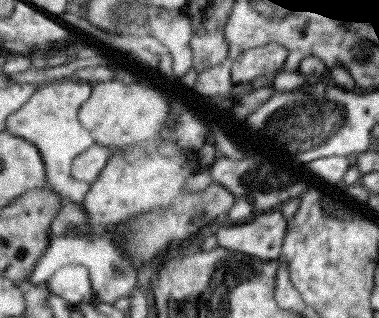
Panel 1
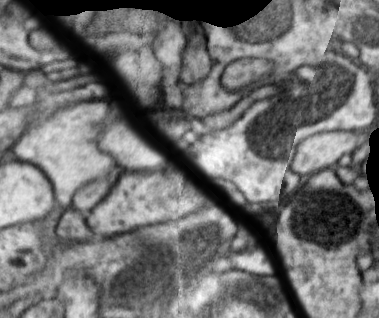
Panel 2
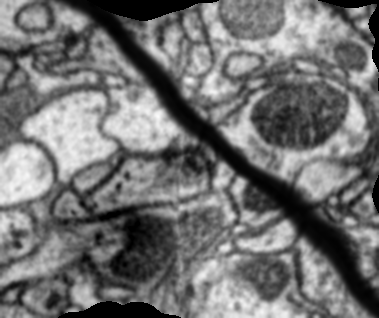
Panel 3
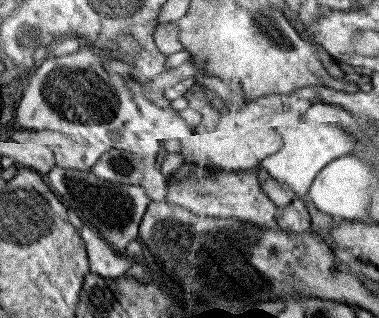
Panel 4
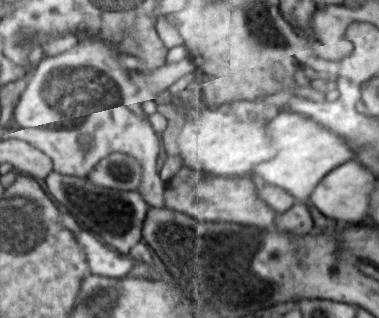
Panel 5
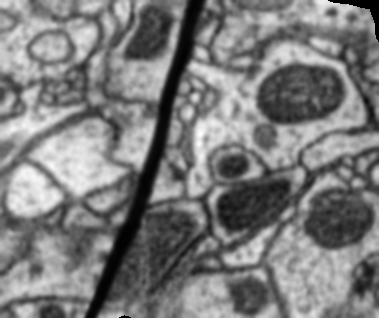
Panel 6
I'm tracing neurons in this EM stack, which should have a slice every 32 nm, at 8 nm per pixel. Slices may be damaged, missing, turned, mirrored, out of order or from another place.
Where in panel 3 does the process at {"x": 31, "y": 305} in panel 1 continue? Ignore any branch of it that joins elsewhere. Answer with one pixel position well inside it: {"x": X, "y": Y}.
{"x": 45, "y": 297}

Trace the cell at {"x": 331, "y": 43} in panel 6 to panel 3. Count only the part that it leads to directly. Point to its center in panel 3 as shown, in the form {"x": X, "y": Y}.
{"x": 305, "y": 66}

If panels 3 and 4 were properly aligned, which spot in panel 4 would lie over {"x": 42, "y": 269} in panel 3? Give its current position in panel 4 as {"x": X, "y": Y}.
{"x": 330, "y": 288}

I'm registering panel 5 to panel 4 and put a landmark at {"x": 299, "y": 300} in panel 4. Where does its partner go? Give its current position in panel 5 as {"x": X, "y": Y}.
{"x": 299, "y": 302}

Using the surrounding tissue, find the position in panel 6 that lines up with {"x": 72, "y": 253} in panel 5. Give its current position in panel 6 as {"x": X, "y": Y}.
{"x": 279, "y": 245}

